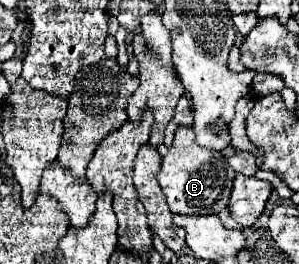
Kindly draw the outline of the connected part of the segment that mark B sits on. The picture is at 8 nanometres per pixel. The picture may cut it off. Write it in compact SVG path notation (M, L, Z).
M179 126L175 130L173 144L161 158L161 170L157 172L157 182L173 214L219 214L227 208L233 180L235 172L227 164L227 158L221 152L197 146L191 126Z

